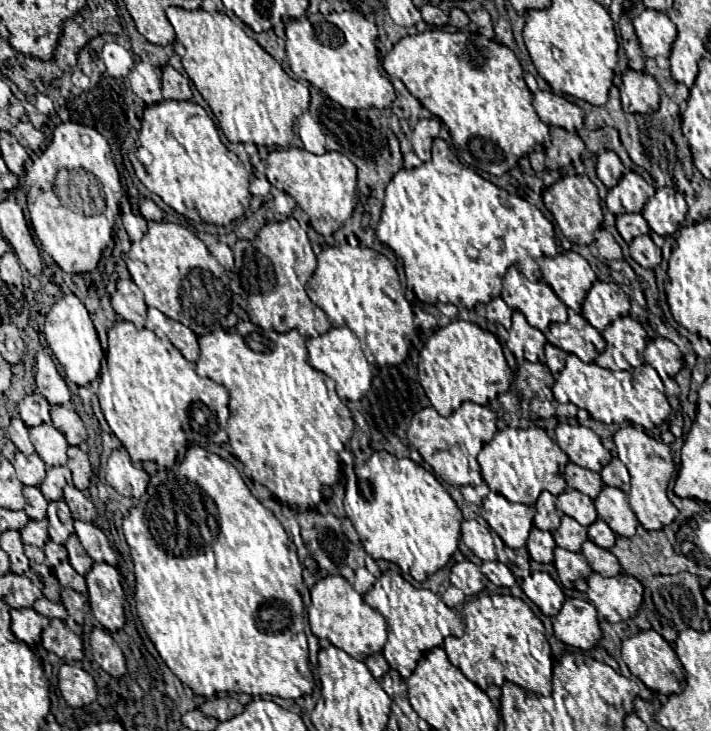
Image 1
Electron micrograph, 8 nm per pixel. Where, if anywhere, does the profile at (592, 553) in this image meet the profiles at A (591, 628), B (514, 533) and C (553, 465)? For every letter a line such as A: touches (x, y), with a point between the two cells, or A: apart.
A: apart
B: apart
C: apart

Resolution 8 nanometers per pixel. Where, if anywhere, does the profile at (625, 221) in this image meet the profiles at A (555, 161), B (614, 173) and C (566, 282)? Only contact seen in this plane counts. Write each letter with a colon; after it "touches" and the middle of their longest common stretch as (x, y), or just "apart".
A: apart
B: apart
C: apart

